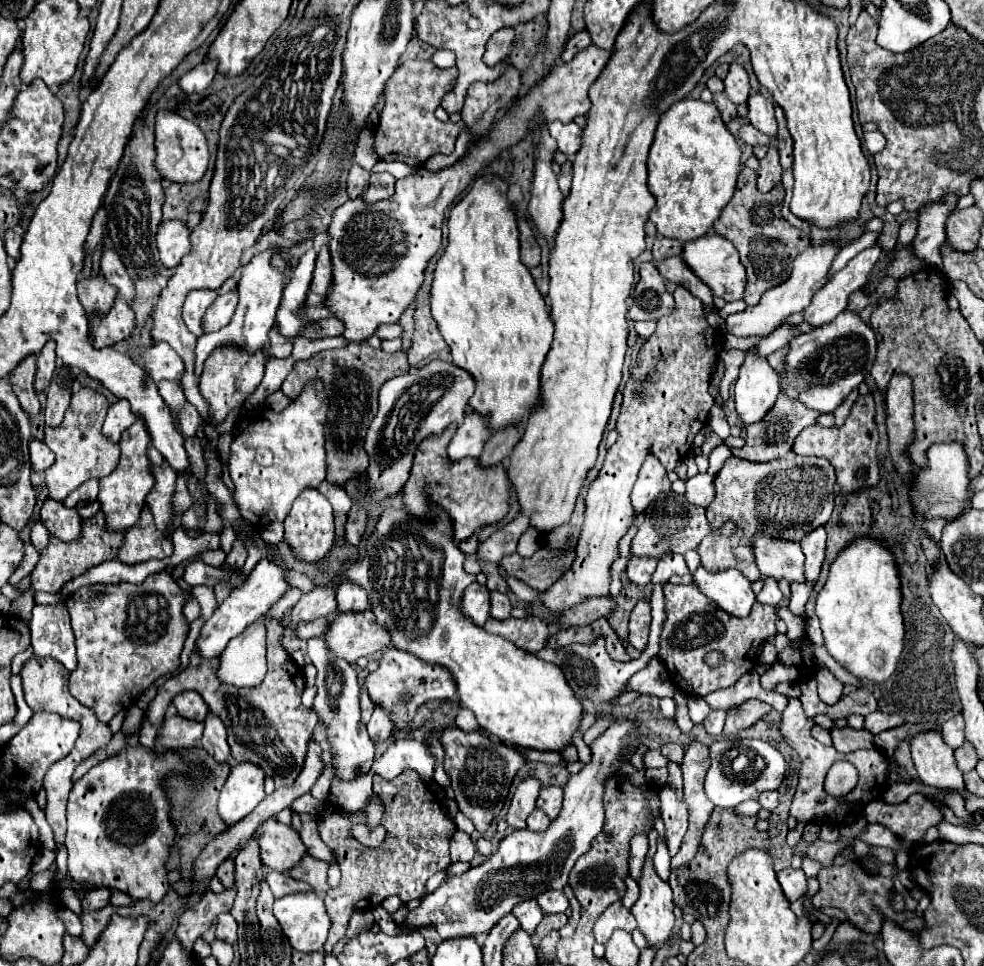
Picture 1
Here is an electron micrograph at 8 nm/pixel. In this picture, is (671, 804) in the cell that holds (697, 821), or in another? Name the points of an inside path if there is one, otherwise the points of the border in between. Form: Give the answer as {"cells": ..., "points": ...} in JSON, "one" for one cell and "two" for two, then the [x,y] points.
{"cells":"two","points":[[672,857],[674,857],[680,851],[684,836],[686,835],[689,826],[689,810],[682,796]]}

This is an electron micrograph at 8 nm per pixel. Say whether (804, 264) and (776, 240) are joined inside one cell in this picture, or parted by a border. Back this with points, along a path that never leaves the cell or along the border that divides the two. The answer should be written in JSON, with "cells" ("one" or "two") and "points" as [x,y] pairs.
{"cells":"two","points":[[748,306],[755,306],[762,299],[764,292],[788,280],[791,276],[796,256],[799,256],[805,249],[811,246]]}

